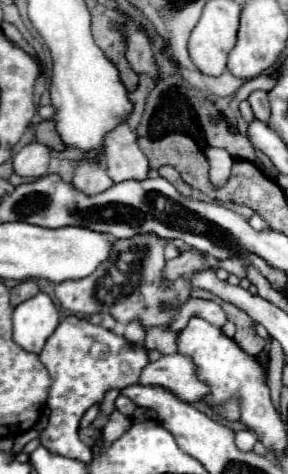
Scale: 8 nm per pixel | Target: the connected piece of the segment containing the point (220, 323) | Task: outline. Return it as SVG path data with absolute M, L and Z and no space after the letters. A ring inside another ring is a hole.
M189 298L187 302L181 304L179 314L169 324L169 330L181 332L189 324L191 318L203 318L217 328L223 328L227 322L227 314L223 312L223 308L219 304L215 304L211 300L203 300L203 298Z

